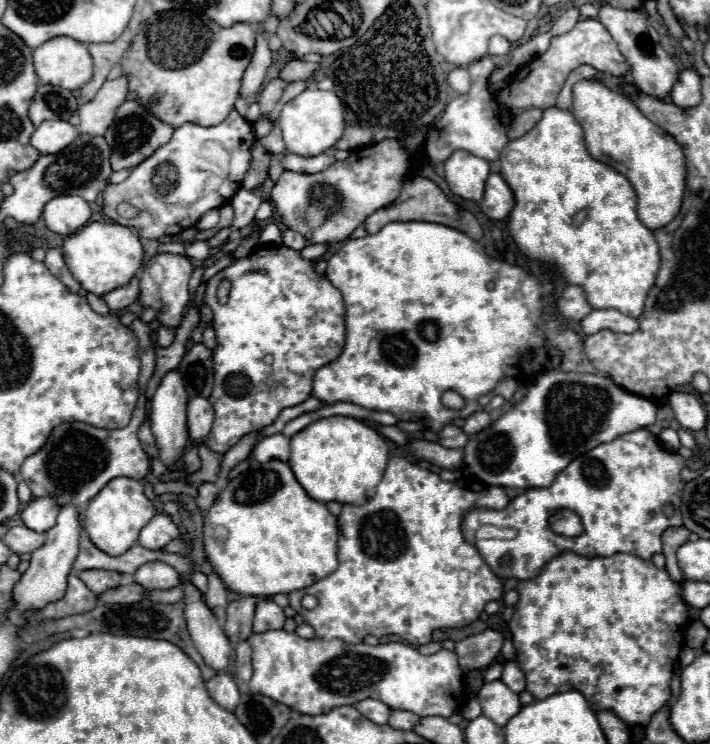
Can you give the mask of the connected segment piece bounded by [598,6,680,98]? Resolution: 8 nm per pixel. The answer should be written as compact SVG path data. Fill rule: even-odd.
M602 6L598 20L604 24L604 28L610 32L610 36L618 44L618 48L630 68L630 76L640 84L640 88L650 96L666 98L670 94L670 88L674 86L674 80L678 80L680 70L678 70L676 62L672 60L672 56L650 38L644 16L638 10L620 10L620 8L612 8L612 6Z

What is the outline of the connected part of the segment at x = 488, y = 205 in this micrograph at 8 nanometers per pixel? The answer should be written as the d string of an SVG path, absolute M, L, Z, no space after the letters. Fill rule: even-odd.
M490 174L486 180L486 192L480 204L482 212L492 220L506 220L510 208L514 208L514 194L500 174Z

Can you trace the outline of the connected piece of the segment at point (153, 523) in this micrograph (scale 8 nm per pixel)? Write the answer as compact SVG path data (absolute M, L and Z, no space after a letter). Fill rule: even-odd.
M156 514L140 532L138 544L148 548L148 550L160 550L164 548L168 542L180 538L180 530L178 526L170 520L170 516L166 514Z

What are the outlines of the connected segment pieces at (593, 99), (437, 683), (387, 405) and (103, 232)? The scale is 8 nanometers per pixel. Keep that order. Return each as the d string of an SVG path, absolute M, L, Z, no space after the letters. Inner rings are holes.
M580 80L572 88L574 94L574 118L584 130L588 154L606 156L608 162L624 174L638 196L638 218L650 228L666 226L682 204L682 192L686 186L686 166L682 148L676 140L648 120L622 92L614 92L600 82Z
M286 630L252 634L250 648L252 648L252 666L254 666L254 676L248 684L250 690L254 694L262 694L272 700L278 700L300 714L322 714L322 712L330 712L336 706L356 704L358 700L364 698L376 698L382 700L392 710L408 710L418 714L420 718L424 716L450 718L464 704L464 686L462 686L464 674L458 666L458 656L456 652L444 648L436 654L422 656L414 646L400 644L400 642L378 644L378 646L322 642L318 638L304 640L294 632L288 634Z
M390 222L380 232L372 234L372 236L368 234L368 236L358 238L358 240L348 238L342 244L342 248L328 258L326 278L332 282L334 288L340 288L340 292L344 296L344 304L346 304L346 314L344 314L346 342L344 342L342 354L334 362L322 366L314 374L312 394L318 400L322 400L324 404L352 402L352 404L358 404L366 410L386 410L386 412L392 412L398 420L416 420L416 422L428 426L430 430L438 432L438 428L442 428L444 424L450 424L454 420L464 420L478 410L484 410L484 412L500 410L506 404L506 400L494 392L498 380L504 378L504 376L512 376L512 378L518 378L518 380L532 378L538 370L546 368L544 362L548 362L550 352L558 352L562 356L562 362L558 366L562 370L578 370L578 366L580 366L580 344L582 344L580 336L572 330L570 332L560 332L560 326L558 326L556 320L544 320L544 308L548 308L548 294L552 292L554 286L546 278L530 276L520 266L512 266L512 264L500 262L500 260L490 260L480 242L468 238L464 232L458 232L454 228L448 228L448 226L442 226L442 224L432 224L432 222ZM446 390L456 390L466 400L466 406L462 410L444 408L442 406L442 394Z
M90 222L80 232L68 236L62 244L64 262L72 276L80 282L86 292L102 296L128 284L142 266L142 244L134 230L114 224L114 222Z

